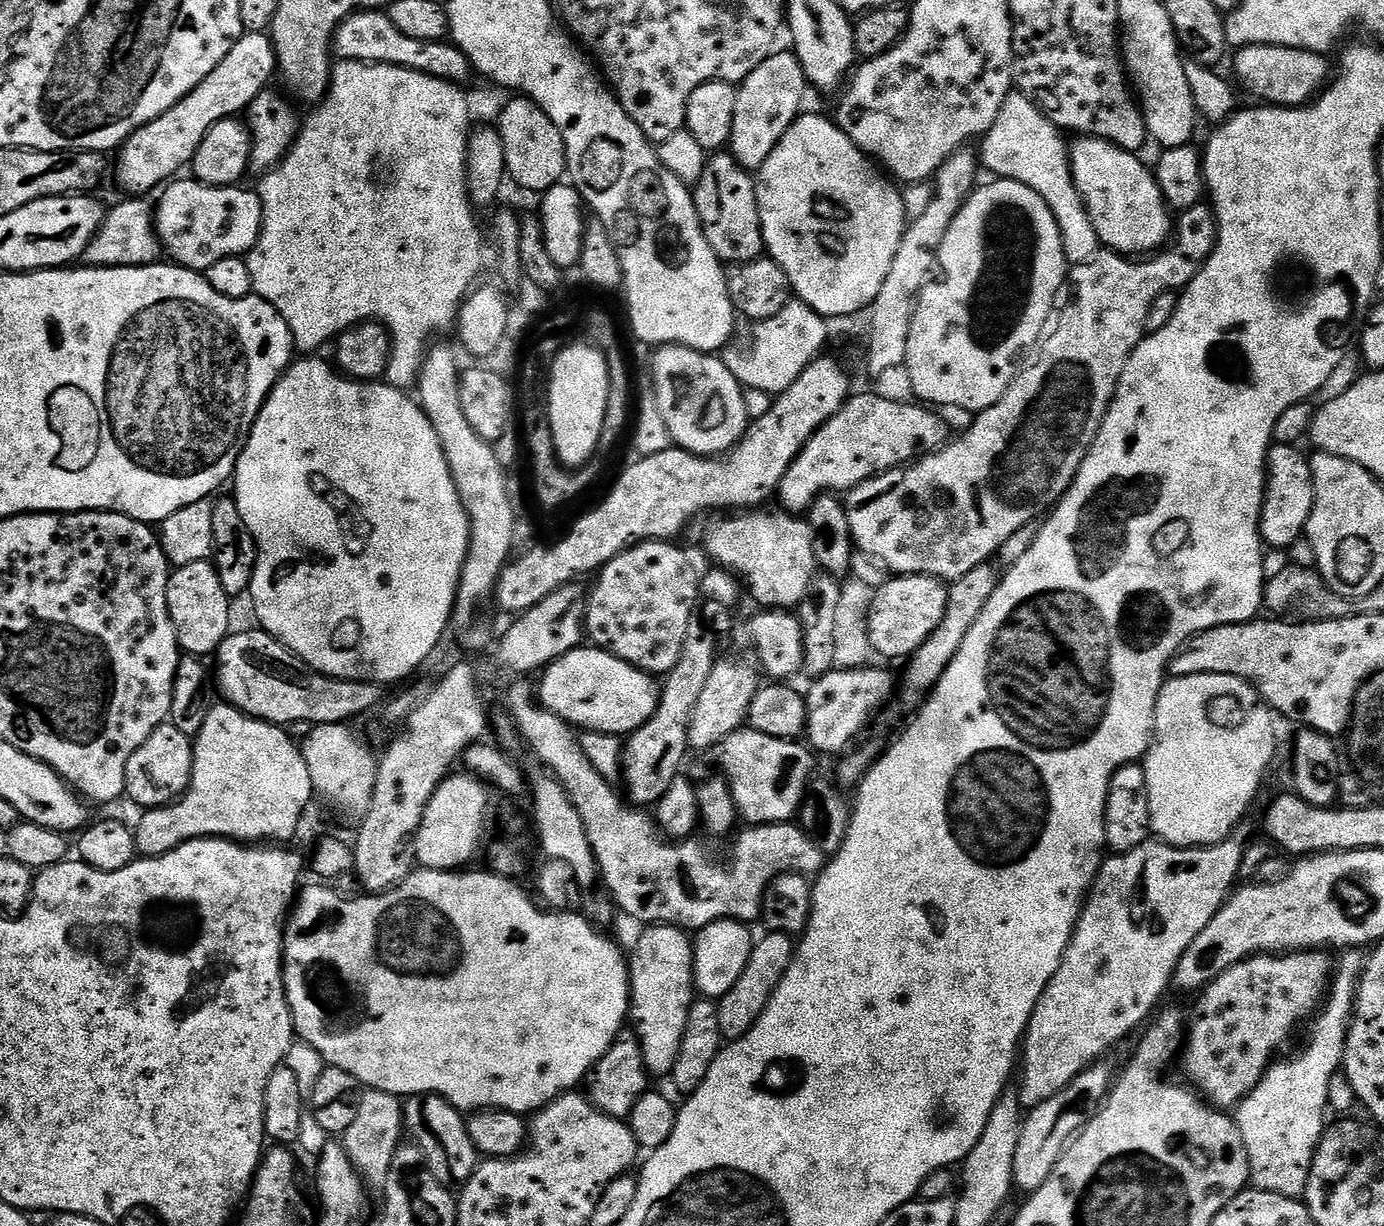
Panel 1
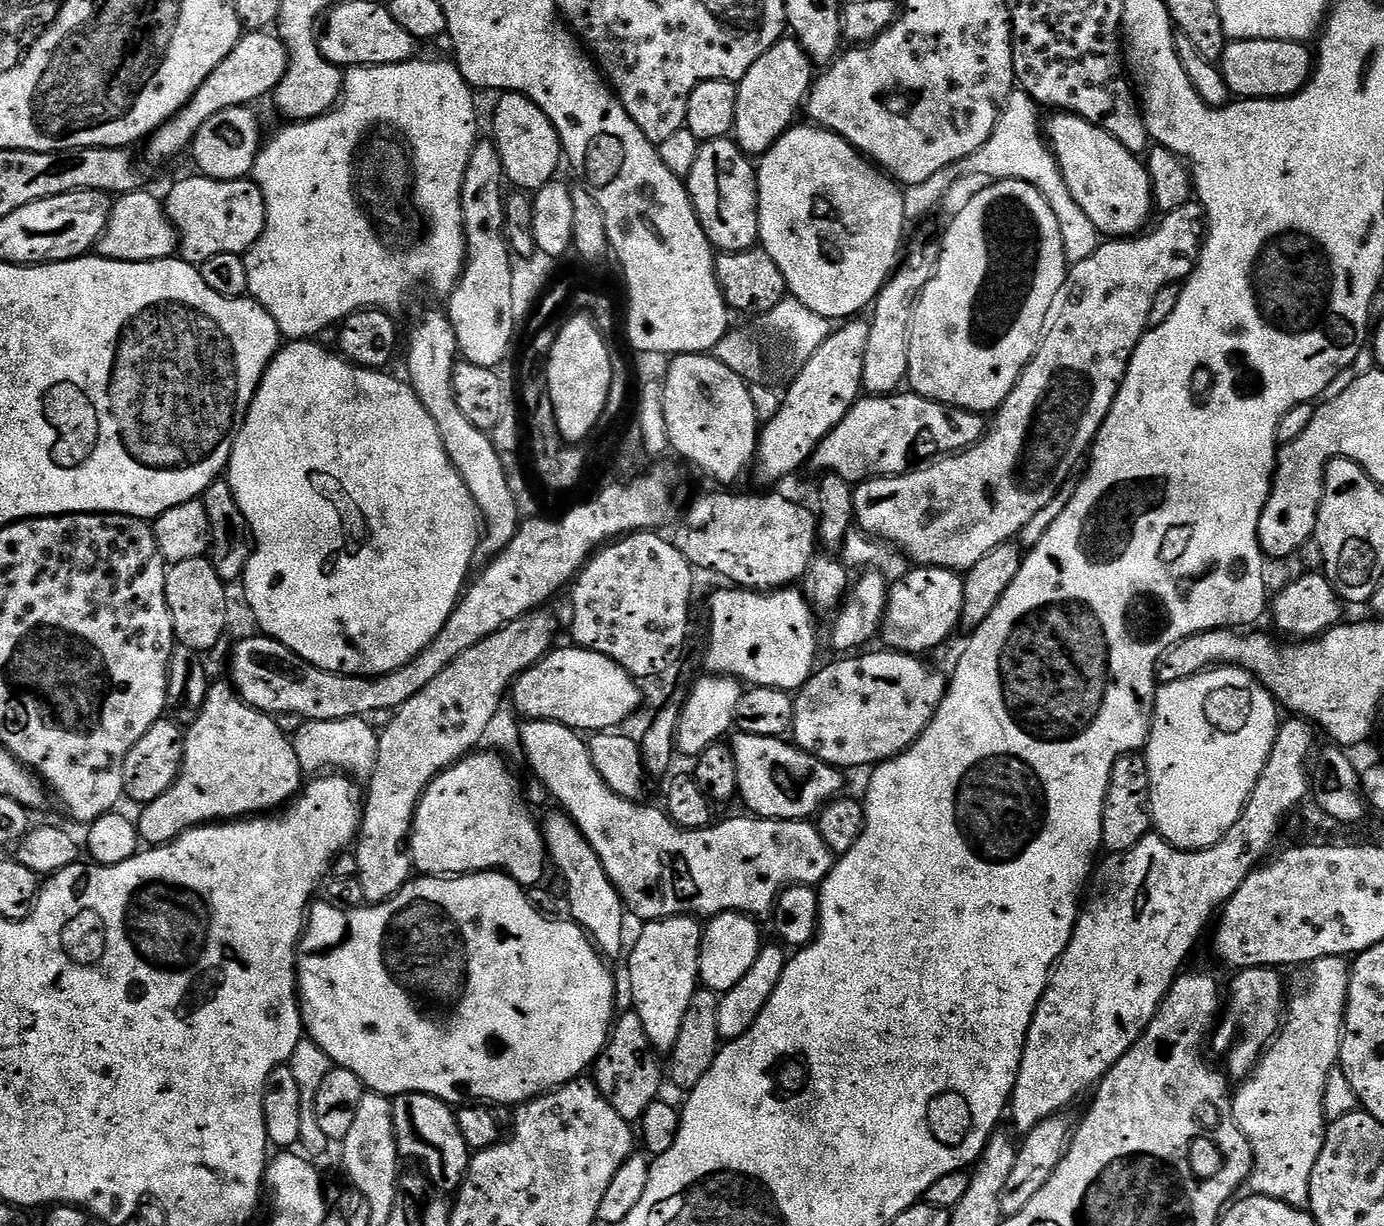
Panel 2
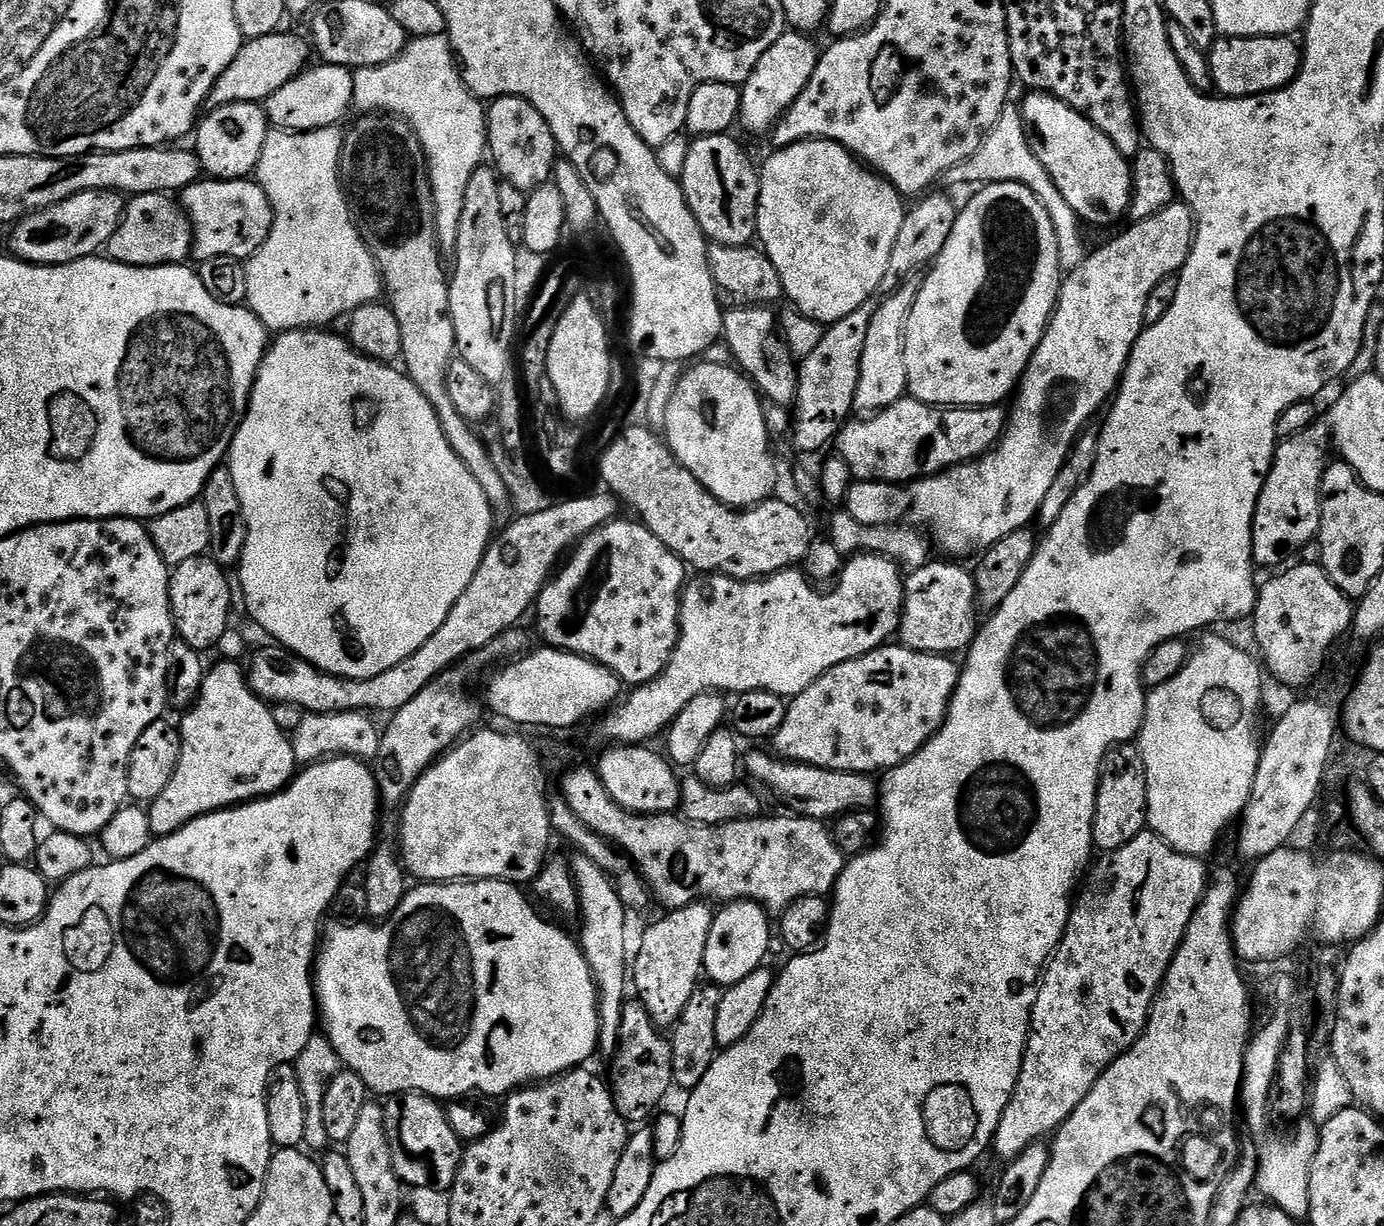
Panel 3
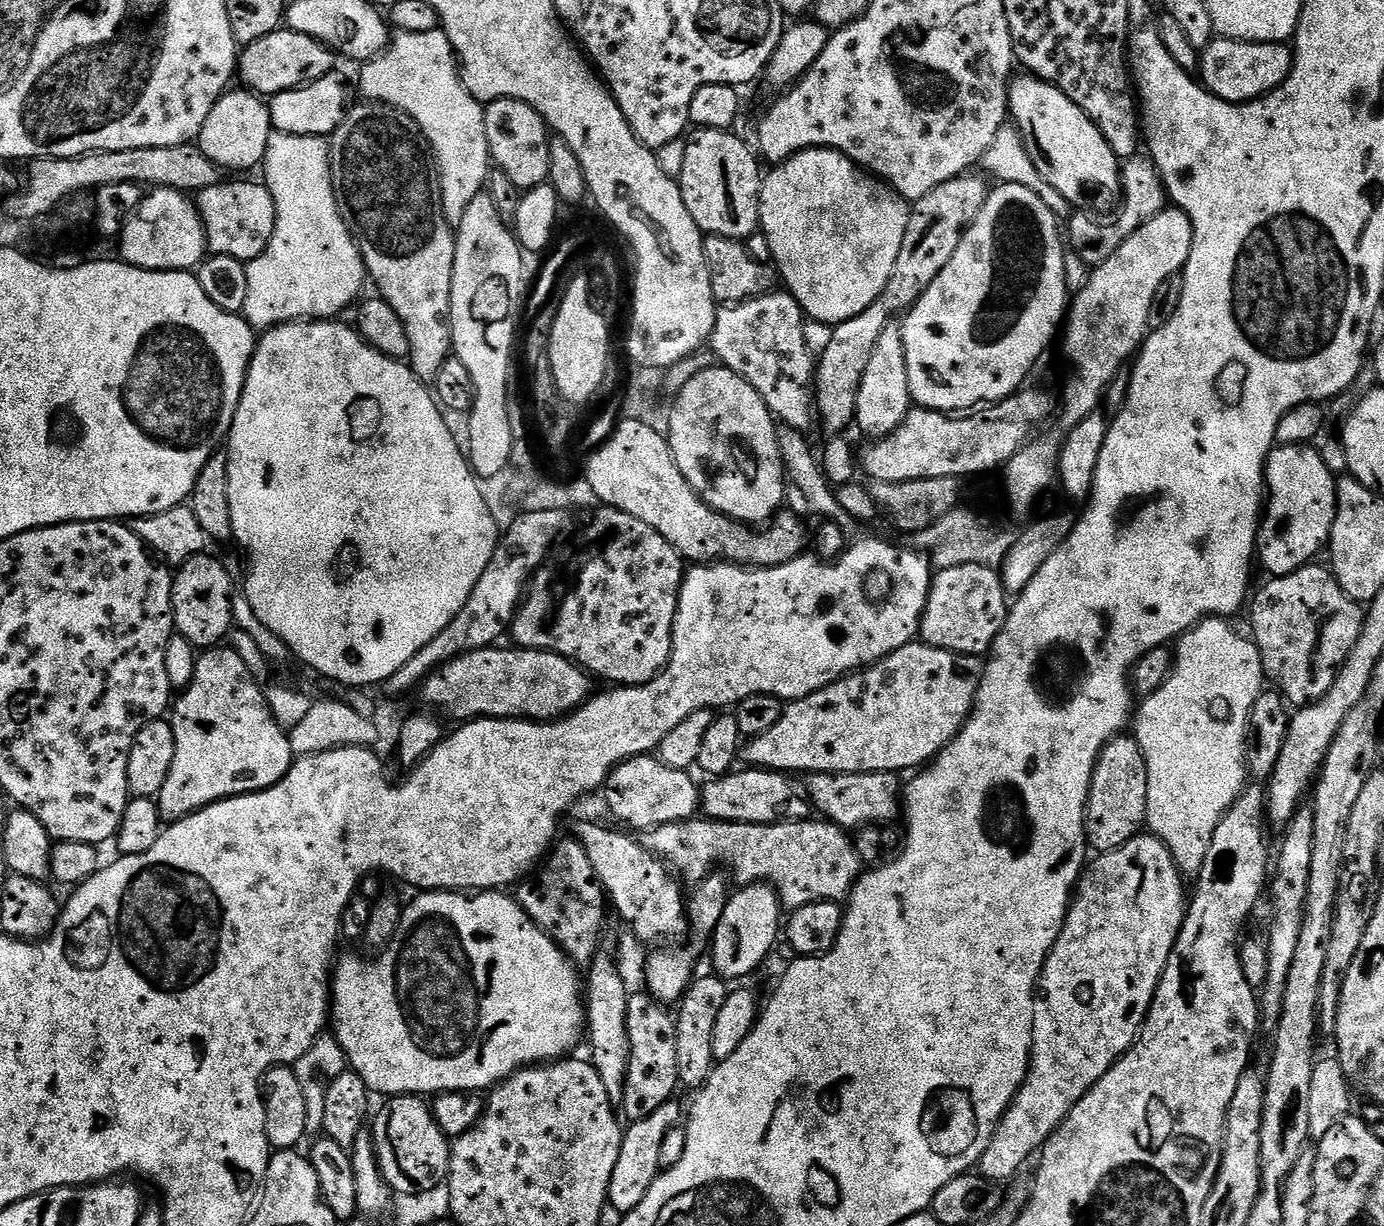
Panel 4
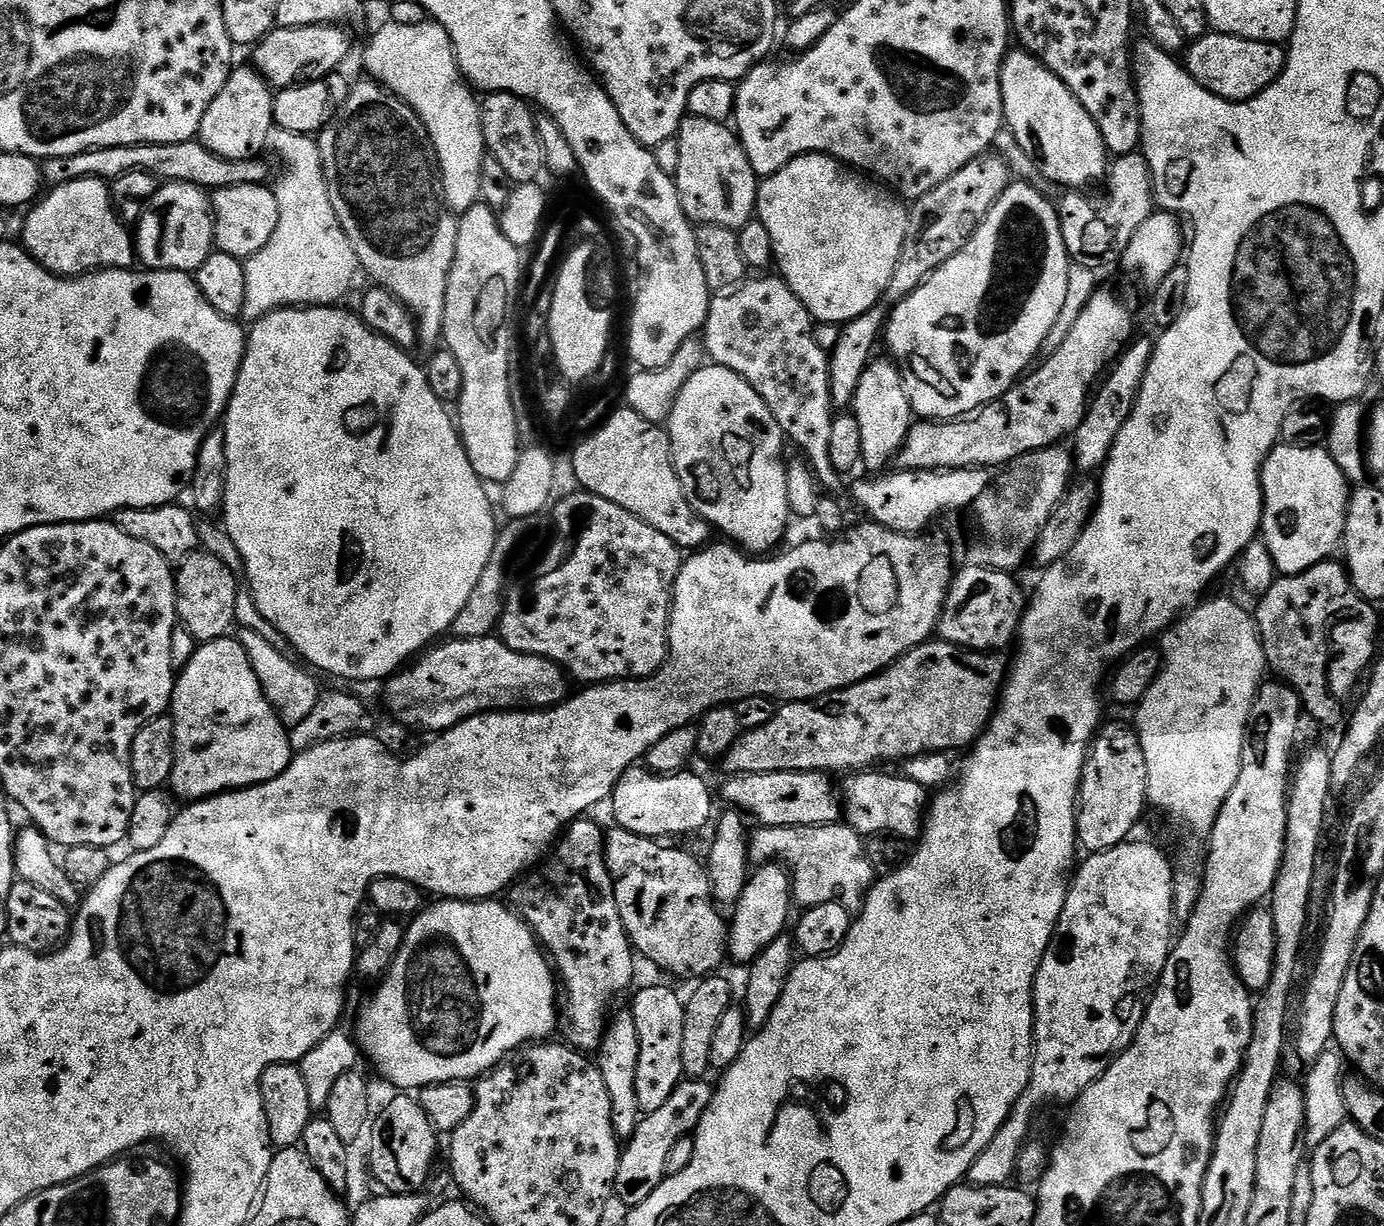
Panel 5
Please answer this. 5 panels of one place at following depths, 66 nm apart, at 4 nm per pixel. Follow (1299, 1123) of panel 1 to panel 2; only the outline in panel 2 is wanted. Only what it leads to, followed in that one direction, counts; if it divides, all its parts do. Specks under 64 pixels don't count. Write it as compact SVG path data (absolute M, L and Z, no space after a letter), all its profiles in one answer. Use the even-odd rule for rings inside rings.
M1327 956L1313 960L1310 971L1312 977L1308 980L1308 988L1287 1001L1286 1019L1275 1040L1268 1045L1251 1076L1237 1087L1240 1088L1237 1092L1235 1089L1231 1097L1232 1117L1252 1147L1252 1175L1246 1181L1247 1187L1257 1196L1269 1196L1294 1208L1304 1208L1309 1203L1314 1162L1318 1162L1318 1154L1322 1154L1324 1135L1328 1133L1323 1096L1327 1078L1332 1068L1337 1067L1340 1058L1352 964L1347 956Z

